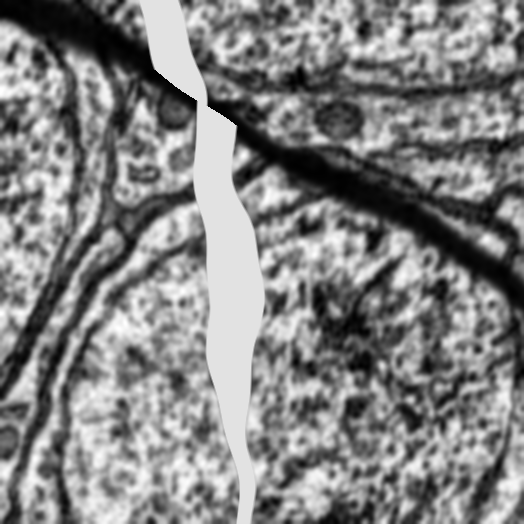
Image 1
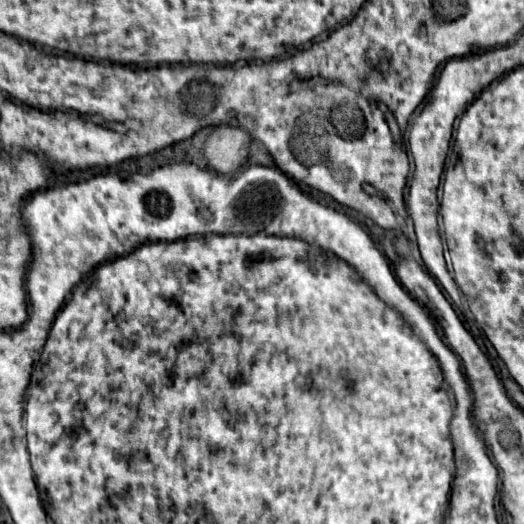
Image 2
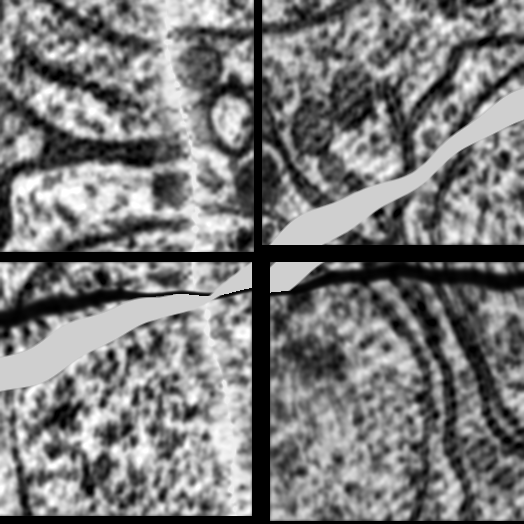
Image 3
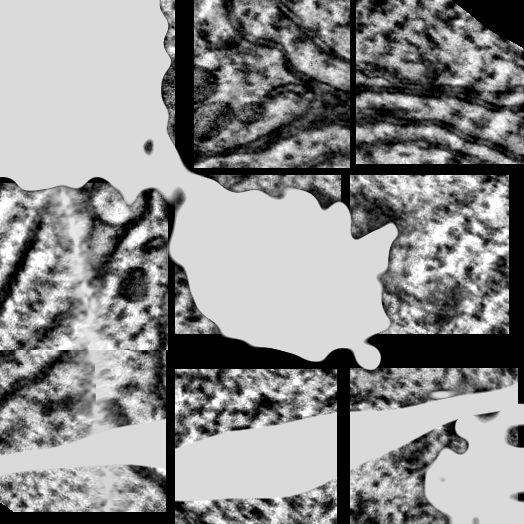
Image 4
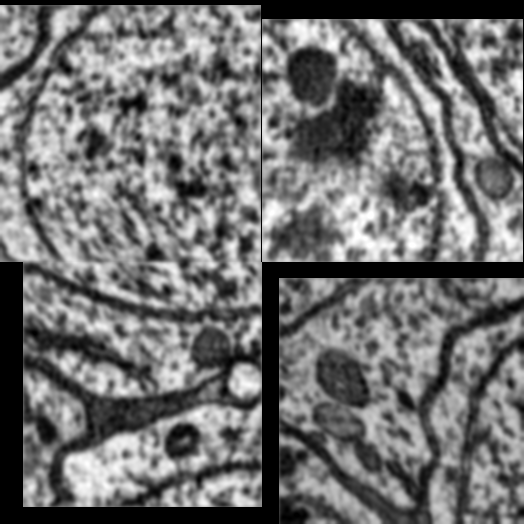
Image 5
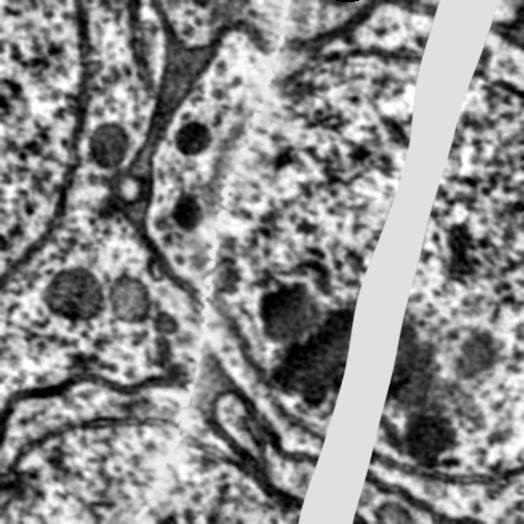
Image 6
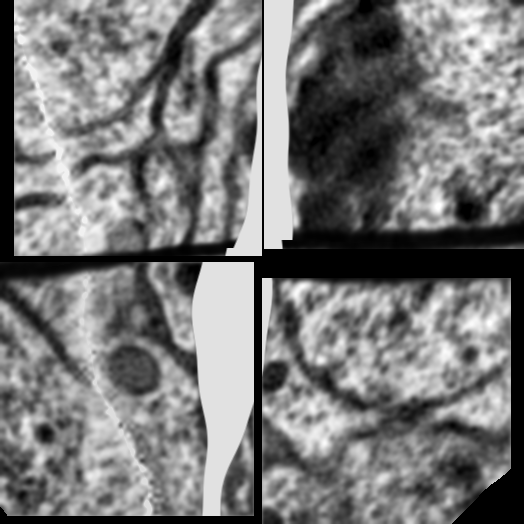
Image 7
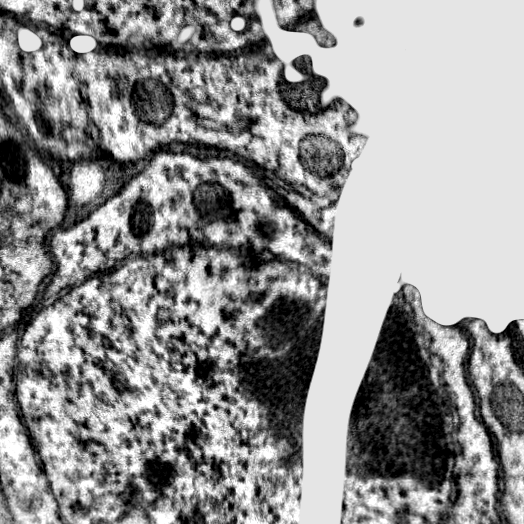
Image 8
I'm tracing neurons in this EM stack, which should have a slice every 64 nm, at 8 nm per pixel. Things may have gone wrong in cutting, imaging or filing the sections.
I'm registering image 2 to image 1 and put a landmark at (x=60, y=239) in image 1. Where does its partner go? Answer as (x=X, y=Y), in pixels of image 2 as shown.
(x=461, y=281)

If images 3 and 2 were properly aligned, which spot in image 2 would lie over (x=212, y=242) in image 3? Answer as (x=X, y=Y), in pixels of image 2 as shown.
(x=214, y=272)

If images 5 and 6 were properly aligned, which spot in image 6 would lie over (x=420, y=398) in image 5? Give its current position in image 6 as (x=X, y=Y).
(x=76, y=372)

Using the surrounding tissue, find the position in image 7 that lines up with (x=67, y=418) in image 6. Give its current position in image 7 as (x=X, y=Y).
(x=39, y=167)

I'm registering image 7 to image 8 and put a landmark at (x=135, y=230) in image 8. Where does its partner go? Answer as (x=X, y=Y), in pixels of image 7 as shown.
(x=284, y=375)

